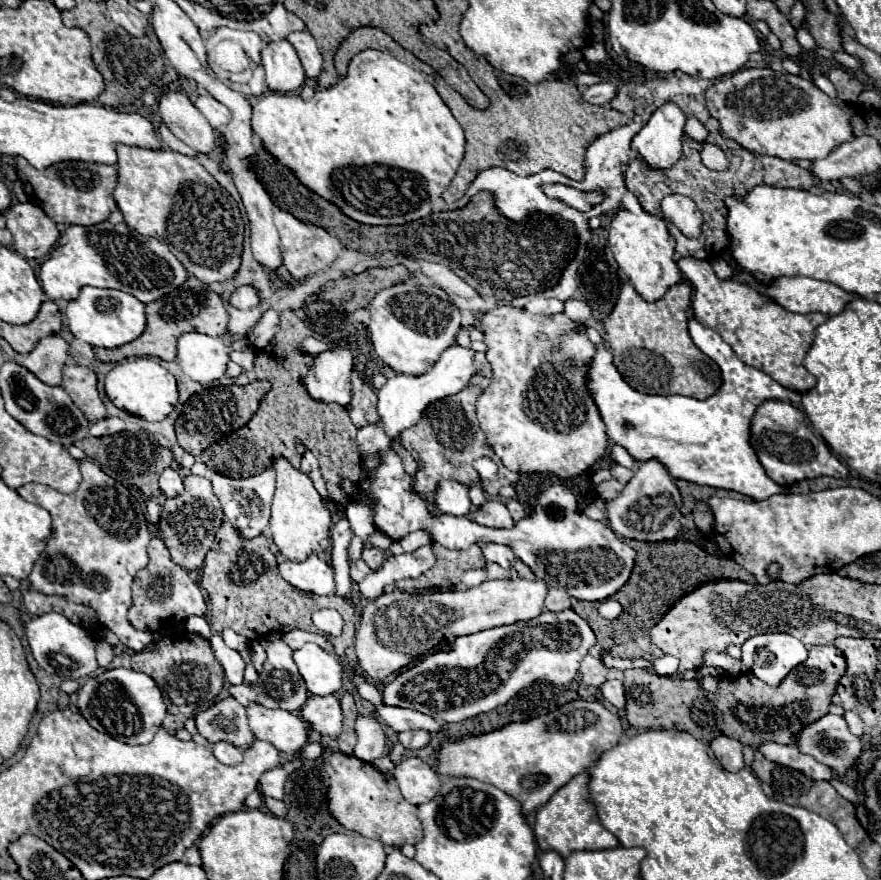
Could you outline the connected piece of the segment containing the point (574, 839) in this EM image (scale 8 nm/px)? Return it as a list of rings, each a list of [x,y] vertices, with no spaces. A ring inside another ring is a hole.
[[[589,772],[577,774],[571,778],[563,788],[559,788],[547,806],[541,806],[537,810],[537,820],[535,820],[535,838],[537,846],[541,850],[555,850],[563,858],[569,856],[573,850],[605,850],[605,848],[617,848],[619,840],[599,822],[599,816],[595,814],[595,804],[591,802],[589,796]]]

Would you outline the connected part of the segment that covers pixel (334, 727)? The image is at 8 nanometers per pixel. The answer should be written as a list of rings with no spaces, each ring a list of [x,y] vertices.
[[[339,694],[329,696],[311,696],[301,708],[301,716],[309,722],[311,730],[337,738],[341,732],[341,698]]]

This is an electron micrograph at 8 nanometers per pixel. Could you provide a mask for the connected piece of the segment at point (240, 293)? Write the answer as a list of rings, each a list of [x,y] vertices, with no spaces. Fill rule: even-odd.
[[[251,284],[235,288],[235,290],[231,292],[231,296],[229,296],[229,304],[235,306],[235,308],[239,308],[239,310],[251,310],[251,308],[255,308],[259,302],[261,302],[259,292],[257,292]]]

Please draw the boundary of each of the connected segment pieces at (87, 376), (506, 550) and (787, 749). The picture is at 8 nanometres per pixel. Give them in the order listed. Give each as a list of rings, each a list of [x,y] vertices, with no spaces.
[[[65,366],[61,384],[89,422],[95,422],[107,416],[105,404],[101,402],[99,390],[97,390],[97,374],[91,368]]]
[[[483,544],[483,556],[487,562],[497,562],[503,568],[511,568],[515,562],[515,554],[509,546],[503,544]]]
[[[759,744],[759,746],[755,746],[755,750],[761,752],[769,762],[775,762],[775,764],[799,770],[799,772],[803,772],[805,776],[809,776],[813,780],[831,780],[833,778],[831,768],[823,766],[821,762],[817,762],[815,758],[811,758],[807,754],[801,754],[797,750],[797,746]]]

